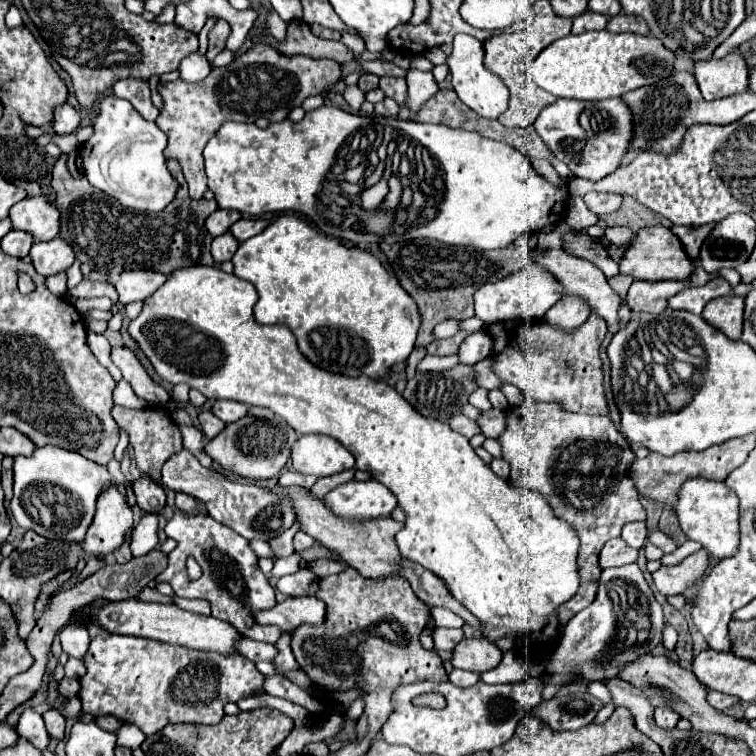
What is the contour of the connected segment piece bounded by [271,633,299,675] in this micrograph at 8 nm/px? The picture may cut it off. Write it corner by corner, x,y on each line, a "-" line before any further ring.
283,633
281,639
275,643
275,647
277,647
279,653
275,655
275,659
273,659
271,663
275,665
277,673
279,673
279,675
285,675
287,671
297,671
297,669
299,669
299,663
295,661
295,657
293,657
293,653
291,653
289,633

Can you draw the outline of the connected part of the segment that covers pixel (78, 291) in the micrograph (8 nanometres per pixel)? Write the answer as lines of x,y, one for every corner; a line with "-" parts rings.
83,279
77,287
73,287
69,291
69,295
75,297
75,299
79,299
79,297
103,297
105,295
113,303
117,303
117,291
115,291
113,285
109,285
109,283
93,283
89,279

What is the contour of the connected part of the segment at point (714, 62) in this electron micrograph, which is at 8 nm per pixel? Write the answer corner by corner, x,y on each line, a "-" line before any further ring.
739,51
727,53
723,59
707,59
695,63
695,79
707,101
737,95
749,87
749,67

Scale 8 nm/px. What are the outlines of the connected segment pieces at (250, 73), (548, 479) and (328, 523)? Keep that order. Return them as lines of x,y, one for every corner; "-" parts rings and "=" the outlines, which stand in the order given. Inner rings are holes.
259,43
259,45
251,47
247,53
237,55
231,65
213,67
211,73
199,83
185,83
183,79
169,81
169,83
159,83
157,91
163,97
163,109
161,109
155,123
169,137
165,155
167,155
167,159
175,157
175,159
181,161
189,195
193,199
201,199
203,193
207,191
207,177
205,177
204,159
201,153
203,153
205,143
213,137
213,133
217,133
221,123
225,123
225,121
253,123
257,117
267,117
269,121
283,121
293,107
299,107
303,103
303,99
323,93
325,89
329,89
339,79
341,79
341,65
335,63
335,61
313,59
313,57
307,57
307,55
285,57
285,55
277,53
273,47
267,47
265,43
=
519,403
511,405
505,417
507,427
499,443
503,459
511,467
509,483
543,493
555,515
571,523
581,539
577,559
581,587
577,595
557,611
559,621
565,625
575,613
595,601
601,575
601,547
609,539
619,537
625,523
645,521
637,487
627,475
635,455
613,421
603,415
567,413
555,403
=
273,485
271,491
285,495
291,501
295,519
299,521
299,527
303,533
311,535
319,545
337,553
341,561
357,569
359,575
371,577
371,579
385,577
385,575
397,575
397,571
393,571
393,559
401,559
401,555
397,555
397,545
393,543
393,535
401,529
401,525
395,519
381,517
381,519
369,519
369,521
351,521
351,519
339,517
333,511
329,511
323,499
317,499
311,491
303,487

